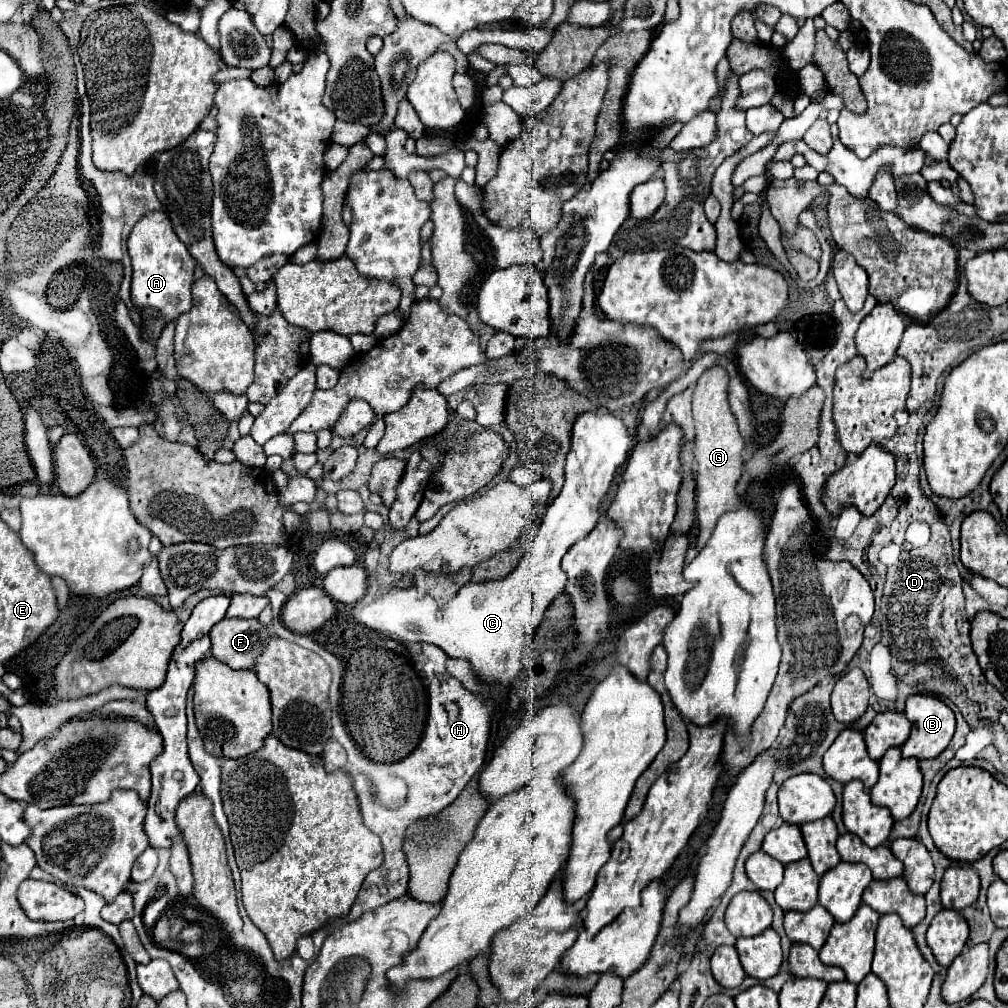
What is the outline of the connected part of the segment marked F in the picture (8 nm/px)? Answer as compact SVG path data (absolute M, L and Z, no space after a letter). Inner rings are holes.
M224 617L220 623L214 625L214 629L210 631L212 637L212 655L226 663L232 669L252 669L256 663L256 657L262 655L270 633L266 629L266 625L262 625L258 619L228 619Z

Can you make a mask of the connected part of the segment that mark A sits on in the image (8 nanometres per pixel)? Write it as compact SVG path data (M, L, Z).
M160 211L146 213L132 229L128 237L128 253L132 257L132 285L130 297L138 311L156 309L156 315L170 323L182 313L190 311L192 281L194 281L194 257L190 257L186 245L176 237L170 219Z

